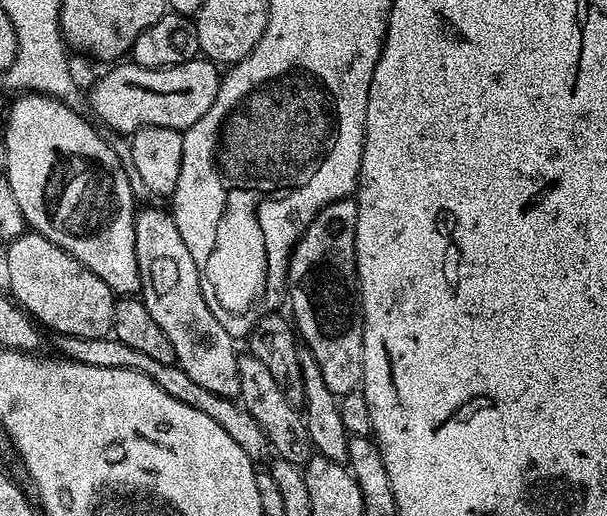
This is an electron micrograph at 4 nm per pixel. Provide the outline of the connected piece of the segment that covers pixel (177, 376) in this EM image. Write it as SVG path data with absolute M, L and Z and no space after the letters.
M57 335L55 341L57 341L58 349L61 350L58 352L64 358L72 359L74 363L95 365L95 369L131 369L151 377L155 381L155 385L159 385L159 389L163 389L163 393L171 393L171 397L175 397L175 401L183 401L183 405L191 405L191 409L199 409L199 413L207 413L207 417L211 417L211 421L215 421L215 425L219 425L219 429L224 429L232 437L235 445L244 449L249 459L260 461L260 459L268 460L270 458L269 441L263 433L263 429L259 427L259 421L255 421L255 417L251 417L251 413L247 413L247 409L242 407L237 399L219 397L219 393L210 393L207 389L202 389L194 379L187 377L187 373L183 373L183 369L176 363L154 361L152 357L138 353L137 350L131 349L131 345L123 345L123 341L109 335L103 337Z

